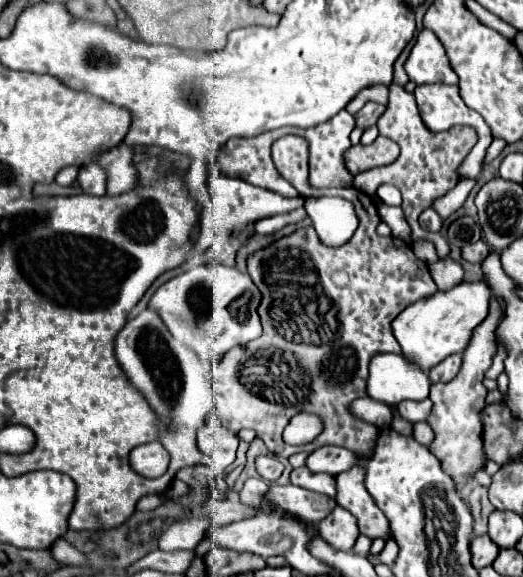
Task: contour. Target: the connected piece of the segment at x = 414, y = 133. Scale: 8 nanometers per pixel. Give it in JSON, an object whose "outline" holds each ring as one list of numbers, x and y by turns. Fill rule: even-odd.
{"outline":[[391,84,389,90,391,90,389,92,389,106,387,106,385,114,379,118,377,126,379,126,381,136,387,136,401,146,401,154,389,166,371,168,367,172,361,172,355,178,353,186,367,192,369,196,373,196,381,184,397,186,399,192,403,194,401,208,403,208,405,218,413,230,413,240,421,240,421,238,431,240,437,248,437,256,445,258,449,254,447,240,441,234,433,234,429,230,423,230,417,220,425,208,431,208,437,198,447,194,459,182,459,166,463,164,465,156,475,146,477,136,475,136,475,132,471,132,471,128,451,128,445,132,431,132,419,116,415,96,411,92,407,92,401,84]]}

